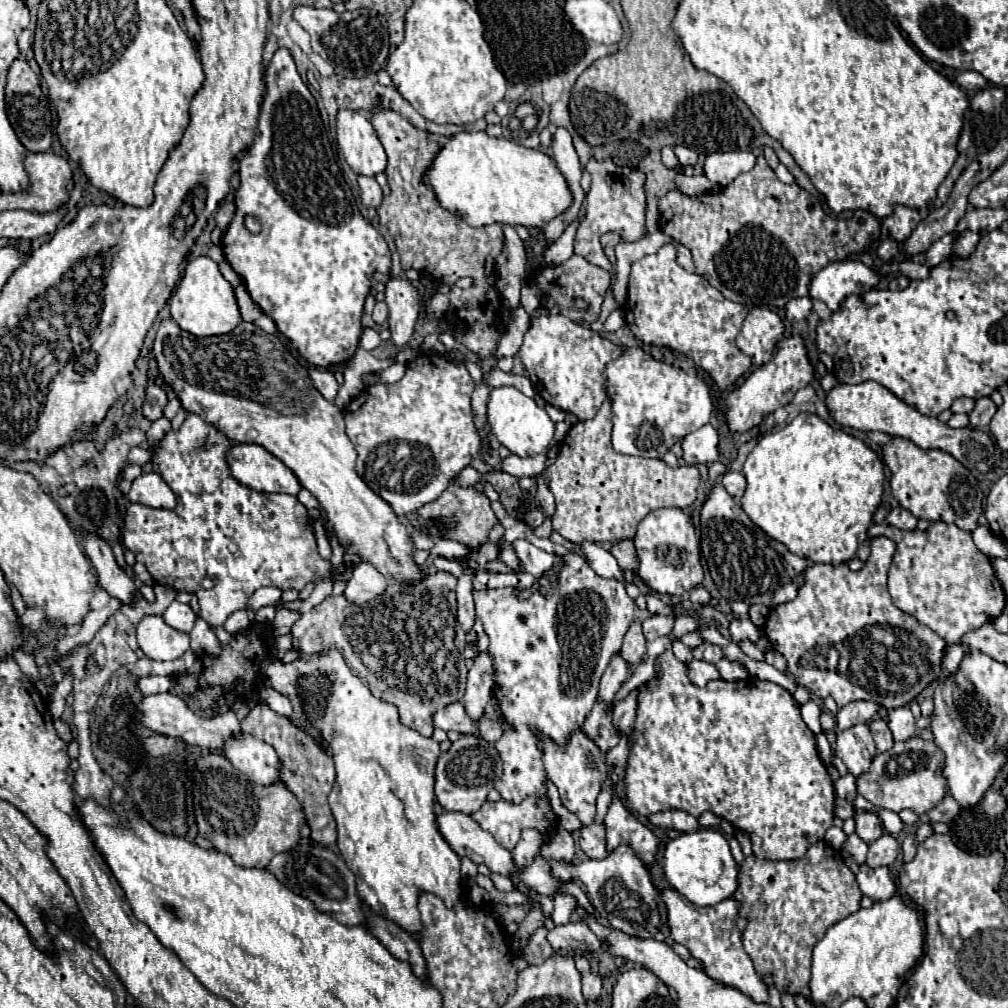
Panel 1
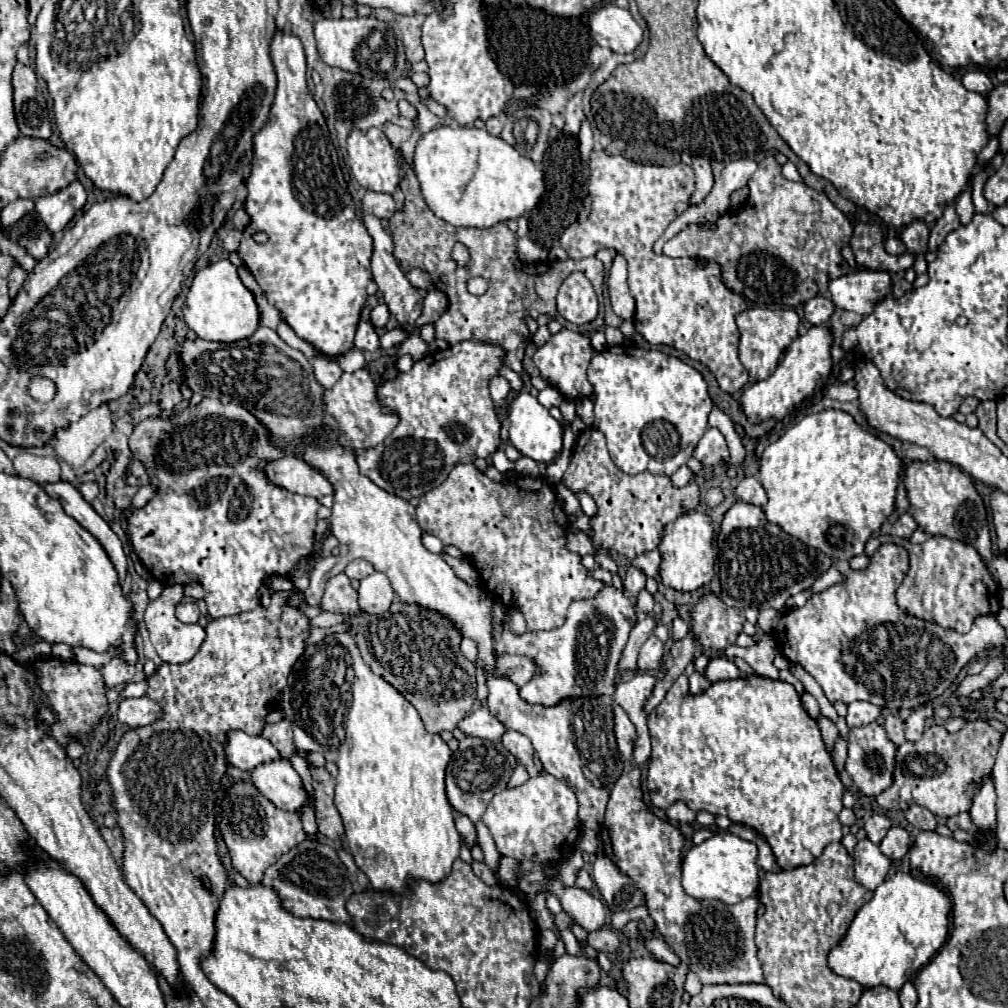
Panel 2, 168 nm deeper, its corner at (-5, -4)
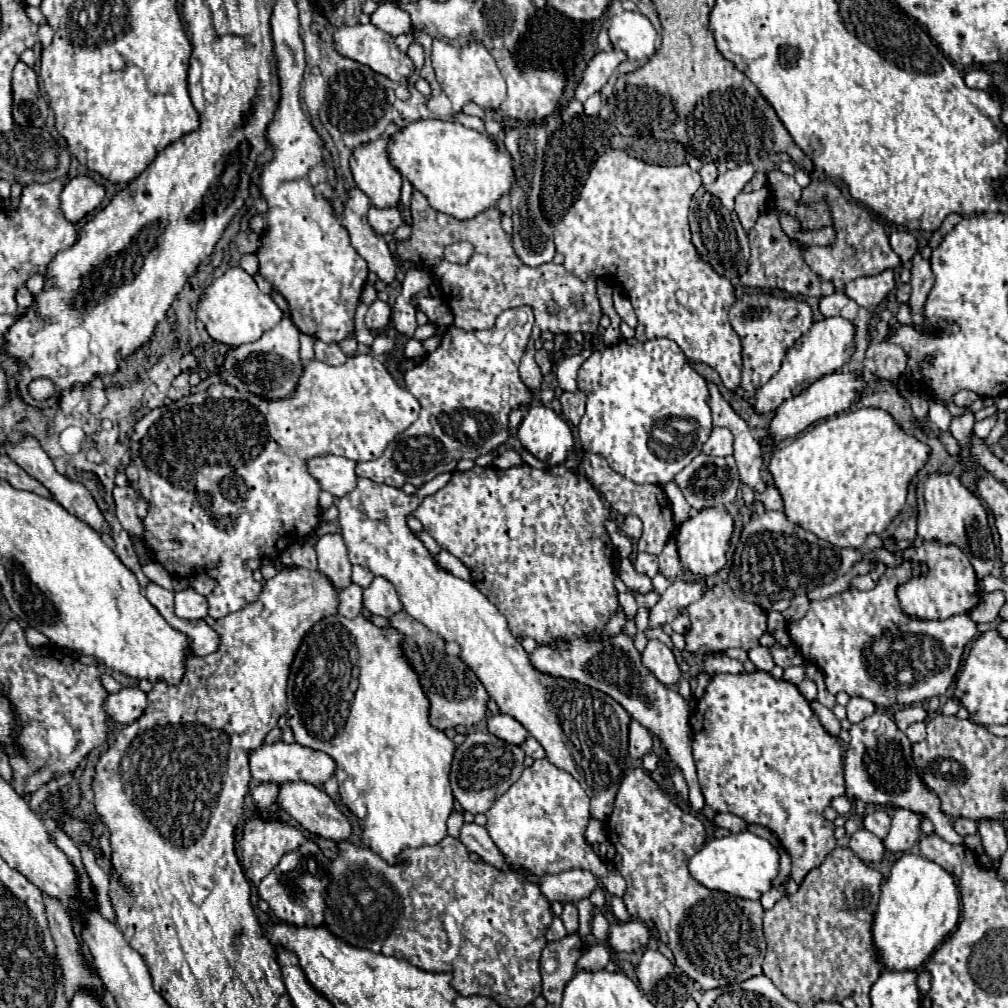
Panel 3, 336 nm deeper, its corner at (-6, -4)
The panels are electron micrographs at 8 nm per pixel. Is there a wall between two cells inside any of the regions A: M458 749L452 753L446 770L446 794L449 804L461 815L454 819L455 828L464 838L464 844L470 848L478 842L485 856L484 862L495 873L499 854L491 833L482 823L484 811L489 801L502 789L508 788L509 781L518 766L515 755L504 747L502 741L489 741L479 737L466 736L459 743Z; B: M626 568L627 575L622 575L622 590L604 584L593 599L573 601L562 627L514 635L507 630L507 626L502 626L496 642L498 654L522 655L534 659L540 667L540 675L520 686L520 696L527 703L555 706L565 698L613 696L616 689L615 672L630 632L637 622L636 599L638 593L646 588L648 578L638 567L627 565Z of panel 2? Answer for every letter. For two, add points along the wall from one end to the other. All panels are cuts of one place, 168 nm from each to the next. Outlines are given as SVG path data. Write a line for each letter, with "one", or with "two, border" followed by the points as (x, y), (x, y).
A: two, border (461, 814), (464, 814), (474, 825), (478, 841)
B: one

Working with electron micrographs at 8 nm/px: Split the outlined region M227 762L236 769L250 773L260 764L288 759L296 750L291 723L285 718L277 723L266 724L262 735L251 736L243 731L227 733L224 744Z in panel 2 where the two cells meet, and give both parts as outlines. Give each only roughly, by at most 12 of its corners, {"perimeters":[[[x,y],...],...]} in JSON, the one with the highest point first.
{"perimeters":[[[285,718],[266,724],[262,736],[282,758],[296,750],[291,723]],[[227,733],[227,762],[250,773],[282,759],[262,735]]]}

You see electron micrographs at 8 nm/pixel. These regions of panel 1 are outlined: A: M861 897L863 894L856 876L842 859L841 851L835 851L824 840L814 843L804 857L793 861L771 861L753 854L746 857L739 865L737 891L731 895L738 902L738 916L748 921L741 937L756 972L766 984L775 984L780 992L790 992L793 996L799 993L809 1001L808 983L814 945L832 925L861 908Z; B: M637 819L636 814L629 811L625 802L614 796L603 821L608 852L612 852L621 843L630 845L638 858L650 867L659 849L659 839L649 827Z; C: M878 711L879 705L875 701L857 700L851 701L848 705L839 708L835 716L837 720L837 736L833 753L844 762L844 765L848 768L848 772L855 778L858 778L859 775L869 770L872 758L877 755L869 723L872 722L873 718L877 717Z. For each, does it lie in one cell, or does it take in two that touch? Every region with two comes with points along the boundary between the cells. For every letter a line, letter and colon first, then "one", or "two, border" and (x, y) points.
A: one
B: one
C: two, border (868, 724), (859, 723), (848, 728), (836, 730)

